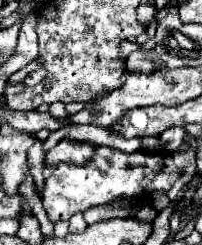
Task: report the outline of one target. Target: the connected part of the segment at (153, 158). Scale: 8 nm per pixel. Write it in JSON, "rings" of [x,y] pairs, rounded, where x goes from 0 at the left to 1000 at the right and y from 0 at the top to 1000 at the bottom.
{"rings":[[[490,592],[441,657],[421,657],[401,682],[351,673],[282,673],[272,698],[223,739],[213,780],[213,845],[243,878],[243,894],[272,910],[292,894],[342,902],[351,878],[411,869],[441,845],[470,837],[530,837],[559,820],[658,820],[658,812],[718,812],[748,788],[827,780],[847,755],[896,722],[876,682],[856,673],[847,624],[738,624],[708,608],[678,608],[668,624],[619,624],[569,600],[510,600]]]}

